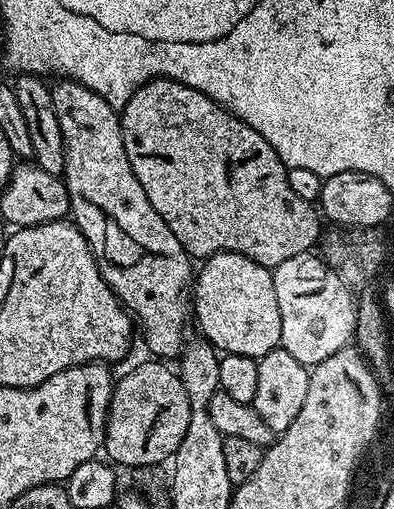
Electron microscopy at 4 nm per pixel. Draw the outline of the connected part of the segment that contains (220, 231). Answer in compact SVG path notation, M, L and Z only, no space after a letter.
M163 78L149 80L133 94L130 102L126 102L126 106L120 112L120 129L124 135L126 158L130 158L130 166L134 170L134 174L138 174L138 182L142 182L142 190L146 190L146 198L150 198L150 206L154 206L154 210L158 210L158 214L162 214L166 226L170 226L170 230L174 230L174 238L178 238L178 242L182 242L182 246L188 251L189 256L207 258L219 252L237 252L271 270L277 268L282 262L286 262L286 258L311 253L317 247L322 235L321 217L311 203L298 198L298 194L294 194L294 190L290 190L289 168L278 158L274 146L270 146L270 142L266 142L266 138L262 138L262 134L258 134L258 130L246 126L246 122L238 119L233 112L223 108L221 104L214 102L196 88L186 86L177 80Z

